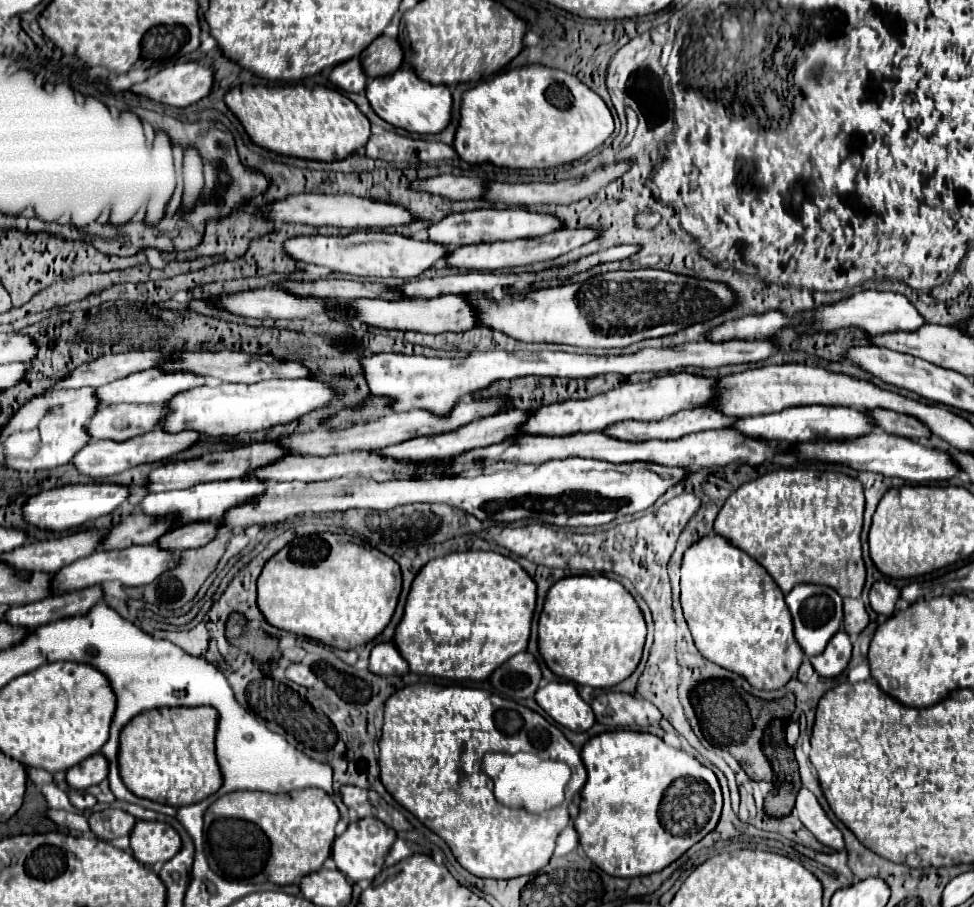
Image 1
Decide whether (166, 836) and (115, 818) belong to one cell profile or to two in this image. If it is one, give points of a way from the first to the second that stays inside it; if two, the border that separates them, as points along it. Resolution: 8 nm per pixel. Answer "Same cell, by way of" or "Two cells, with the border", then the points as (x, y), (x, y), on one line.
Two cells, with the border (132, 854), (133, 852), (130, 845), (130, 833), (132, 832), (132, 829), (134, 829), (134, 825), (136, 824), (137, 820)

